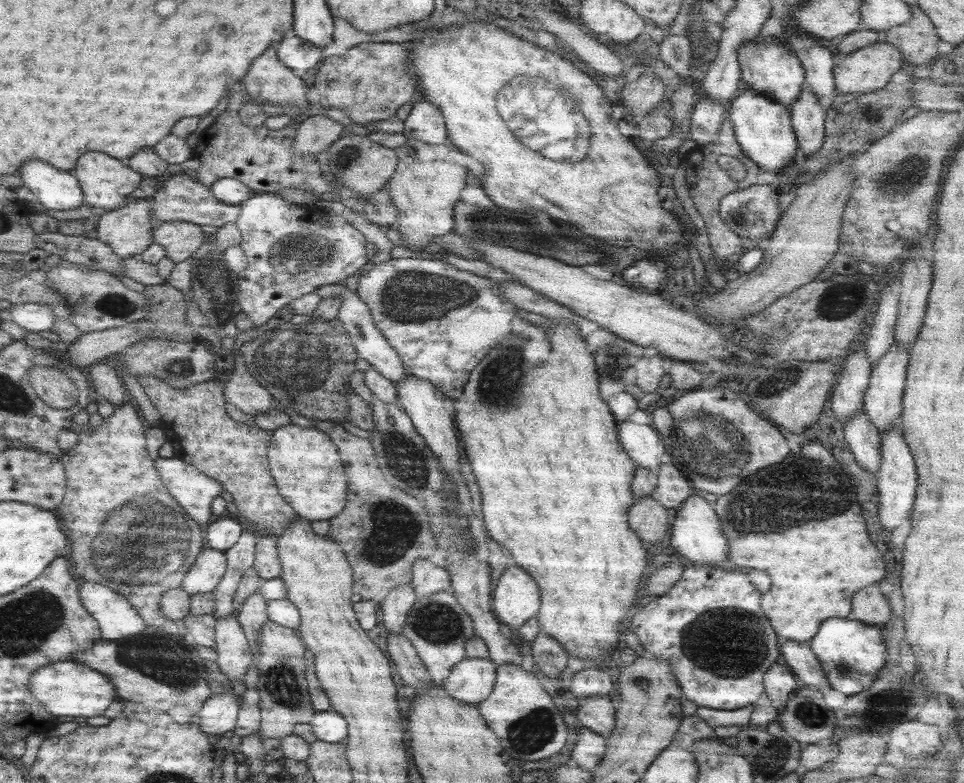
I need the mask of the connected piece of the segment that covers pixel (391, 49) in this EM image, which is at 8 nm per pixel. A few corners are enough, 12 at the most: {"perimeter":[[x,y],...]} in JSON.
{"perimeter":[[405,44],[319,62],[323,110],[365,126],[415,102]]}

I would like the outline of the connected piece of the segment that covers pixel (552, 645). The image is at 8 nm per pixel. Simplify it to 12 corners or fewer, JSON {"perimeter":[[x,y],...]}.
{"perimeter":[[553,638],[531,642],[535,668],[549,680],[561,680],[569,654]]}

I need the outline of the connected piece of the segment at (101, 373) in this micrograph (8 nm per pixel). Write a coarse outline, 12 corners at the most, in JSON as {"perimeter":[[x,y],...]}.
{"perimeter":[[97,362],[87,368],[95,396],[115,408],[127,396],[115,368]]}

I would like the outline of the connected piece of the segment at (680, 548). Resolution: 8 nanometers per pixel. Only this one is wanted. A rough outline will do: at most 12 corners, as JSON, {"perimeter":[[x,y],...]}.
{"perimeter":[[699,494],[677,510],[669,542],[693,566],[719,568],[727,536]]}

